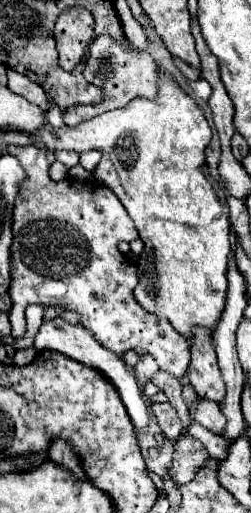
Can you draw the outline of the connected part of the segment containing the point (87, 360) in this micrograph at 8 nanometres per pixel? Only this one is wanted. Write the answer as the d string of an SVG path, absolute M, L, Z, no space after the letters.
M55 317L51 321L43 321L43 325L39 327L39 333L35 335L35 349L41 351L41 349L51 349L51 351L59 351L75 361L79 361L81 365L85 367L91 367L91 369L97 369L119 393L123 405L125 405L125 411L135 427L135 431L143 433L147 427L149 427L149 415L147 415L147 407L143 403L143 393L141 393L141 387L137 383L137 375L135 375L135 369L129 367L121 355L105 349L97 339L95 335L91 333L91 329L87 329L83 323L77 323L77 325L71 325L67 323L63 317Z

